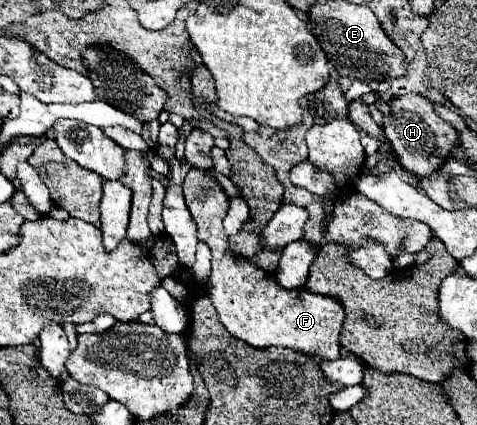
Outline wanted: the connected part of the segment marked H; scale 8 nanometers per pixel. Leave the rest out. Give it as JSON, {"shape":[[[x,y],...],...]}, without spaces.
{"shape":[[[419,94],[393,98],[389,104],[377,100],[377,108],[383,112],[383,132],[391,142],[401,170],[413,178],[427,178],[435,174],[437,168],[441,168],[441,164],[453,154],[453,148],[459,146],[457,132],[451,128],[451,124],[443,122],[441,116],[433,110],[431,102]]]}

